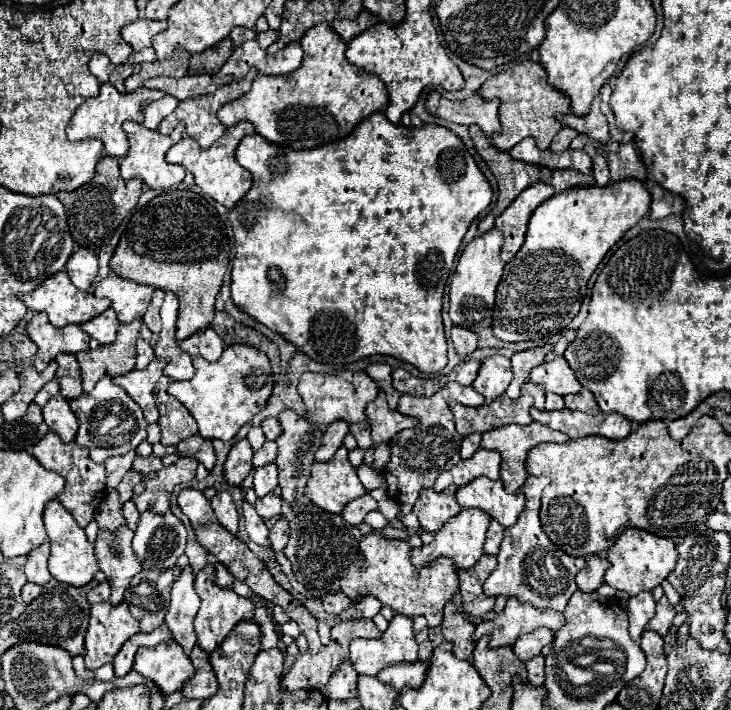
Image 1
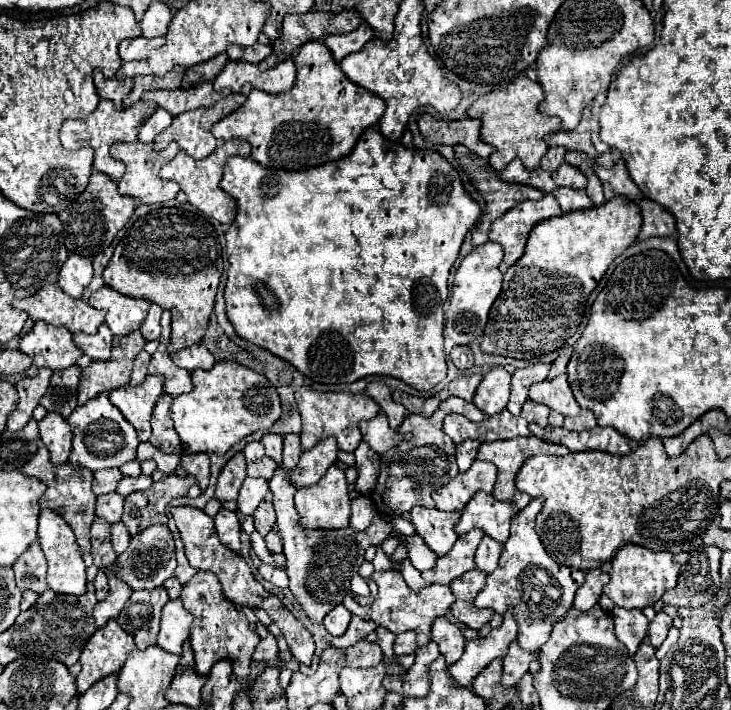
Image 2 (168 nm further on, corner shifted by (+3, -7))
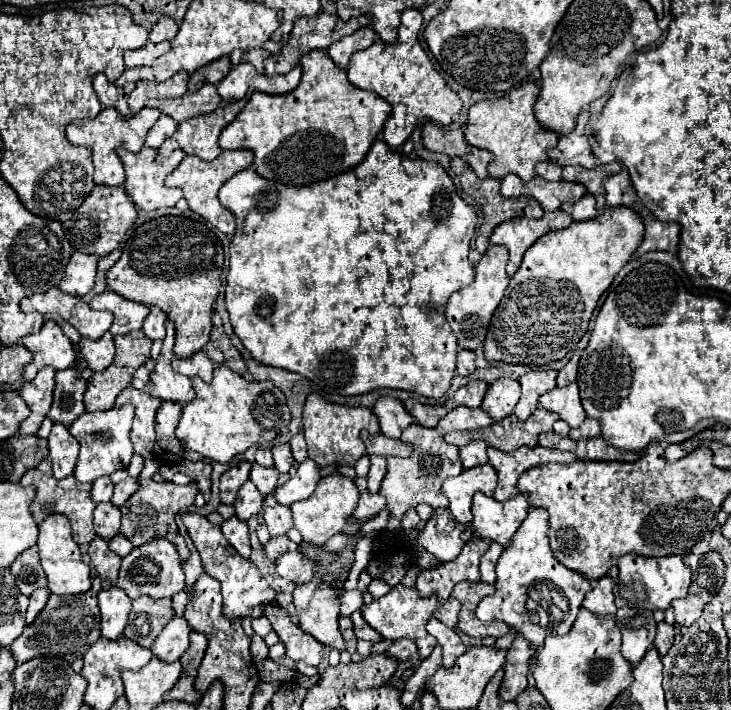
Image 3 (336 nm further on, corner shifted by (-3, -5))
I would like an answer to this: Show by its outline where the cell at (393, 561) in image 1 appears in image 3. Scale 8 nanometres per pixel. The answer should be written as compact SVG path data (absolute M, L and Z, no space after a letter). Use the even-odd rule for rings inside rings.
M396 584L384 598L372 600L370 604L362 604L362 616L364 620L376 628L376 632L380 632L384 638L388 640L396 640L396 638L412 638L418 646L420 658L424 660L426 656L430 656L432 648L436 646L436 638L430 636L426 632L426 622L434 616L438 620L442 620L448 628L456 628L458 622L458 612L460 612L460 602L456 598L448 598L444 604L440 604L438 596L428 596L428 598L420 598L416 588L406 588L404 584Z

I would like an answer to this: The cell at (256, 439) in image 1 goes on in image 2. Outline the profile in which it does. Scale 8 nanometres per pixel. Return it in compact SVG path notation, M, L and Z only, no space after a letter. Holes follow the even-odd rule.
M248 442L246 448L244 448L244 456L246 456L246 462L260 460L260 458L264 456L264 446L262 446L262 442Z

